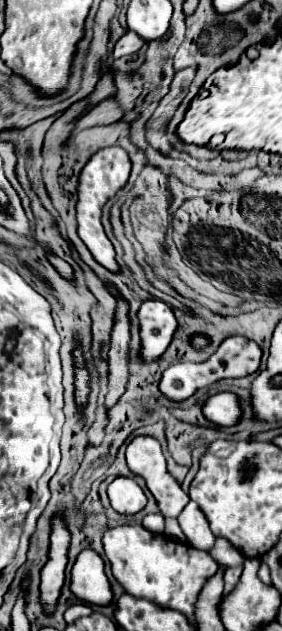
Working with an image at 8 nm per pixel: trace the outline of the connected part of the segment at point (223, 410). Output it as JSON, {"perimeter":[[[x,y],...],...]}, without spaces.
{"perimeter":[[[215,393],[203,403],[203,417],[217,427],[233,427],[241,419],[241,403],[235,393]]]}

